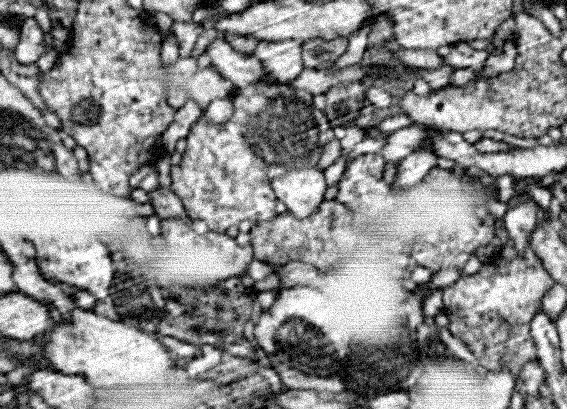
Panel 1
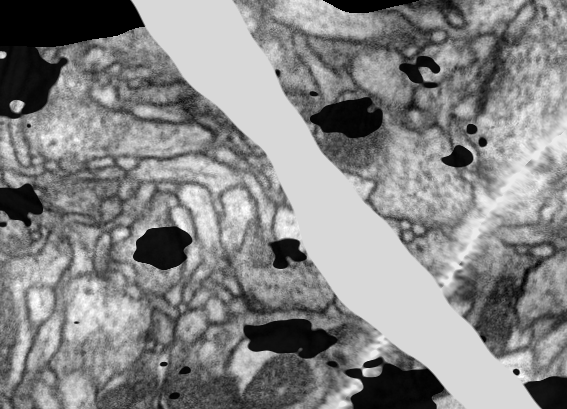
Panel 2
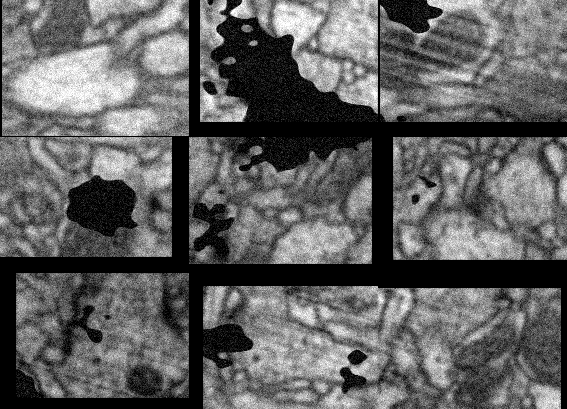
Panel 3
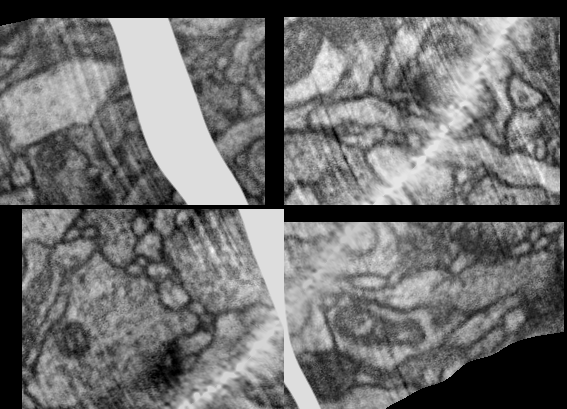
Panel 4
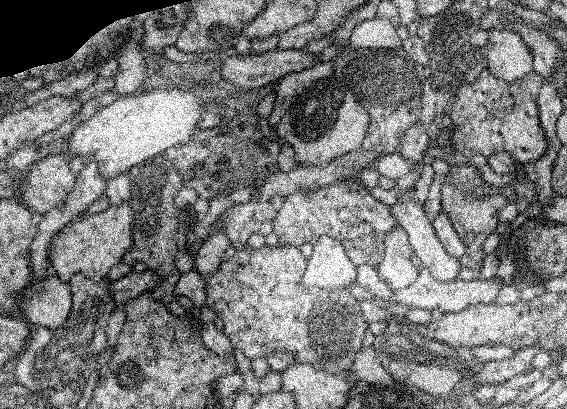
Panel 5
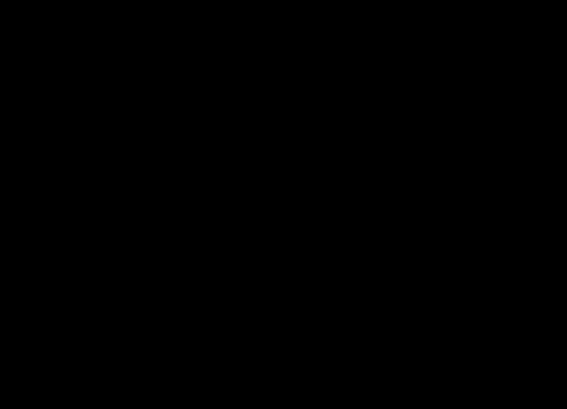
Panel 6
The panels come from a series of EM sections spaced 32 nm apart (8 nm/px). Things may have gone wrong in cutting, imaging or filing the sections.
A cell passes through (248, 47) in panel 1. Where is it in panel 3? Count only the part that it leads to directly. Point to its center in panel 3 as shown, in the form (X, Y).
(147, 151)

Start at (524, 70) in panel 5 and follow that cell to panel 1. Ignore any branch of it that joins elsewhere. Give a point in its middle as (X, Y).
(497, 390)

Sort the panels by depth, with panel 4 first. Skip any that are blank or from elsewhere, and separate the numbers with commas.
4, 5, 2, 3, 1

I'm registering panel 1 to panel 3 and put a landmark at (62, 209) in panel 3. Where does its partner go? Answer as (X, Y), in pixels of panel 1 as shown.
(325, 107)

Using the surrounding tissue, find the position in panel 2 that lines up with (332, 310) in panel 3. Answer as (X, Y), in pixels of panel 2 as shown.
(132, 89)

